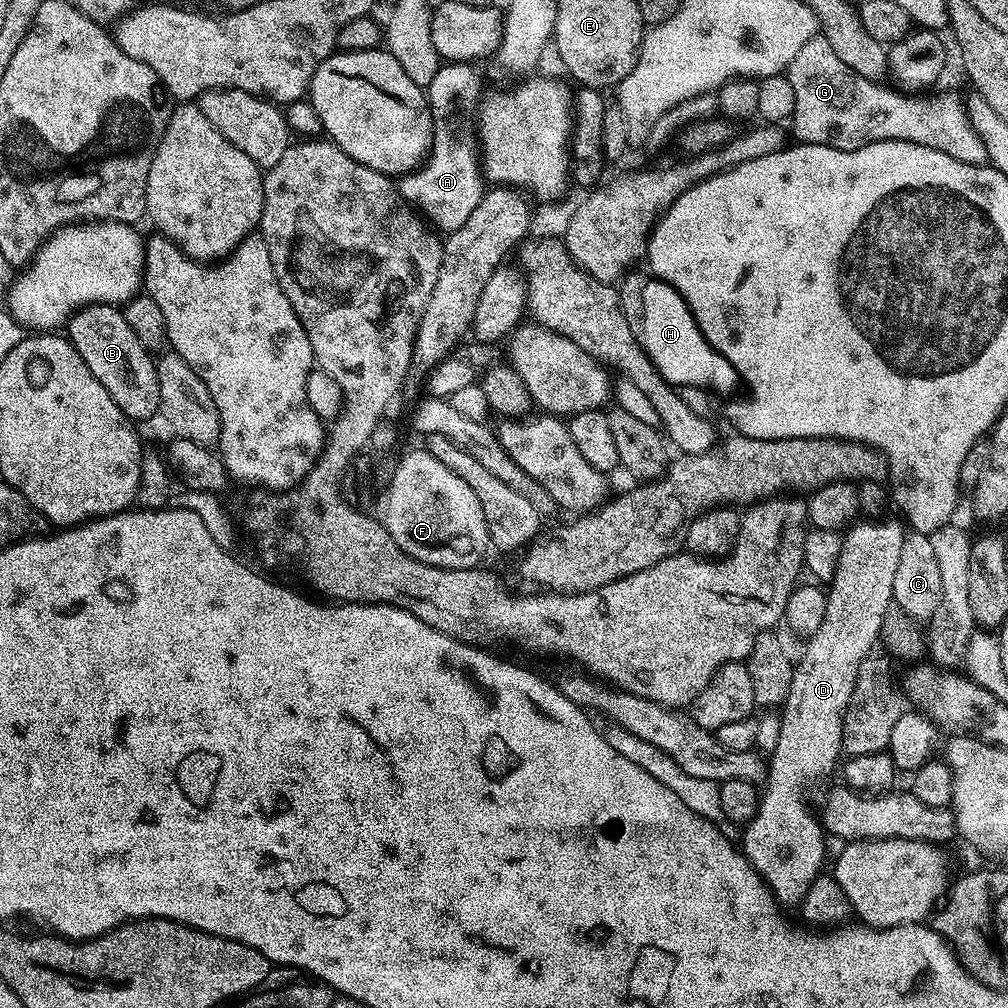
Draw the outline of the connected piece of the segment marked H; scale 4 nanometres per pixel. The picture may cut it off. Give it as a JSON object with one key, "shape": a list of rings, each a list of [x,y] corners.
{"shape":[[[648,280],[640,292],[638,335],[644,352],[650,358],[650,362],[654,362],[658,374],[662,374],[667,384],[679,386],[681,389],[709,388],[712,392],[734,391],[736,384],[738,385],[734,366],[730,366],[730,362],[721,352],[708,345],[682,294],[678,294],[678,290],[674,290],[674,286],[670,286],[665,280]]]}

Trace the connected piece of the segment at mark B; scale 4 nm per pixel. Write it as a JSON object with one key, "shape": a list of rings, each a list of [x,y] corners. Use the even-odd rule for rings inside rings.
{"shape":[[[91,304],[80,308],[66,325],[66,339],[78,350],[82,362],[90,366],[90,374],[106,386],[106,394],[133,422],[148,420],[160,410],[158,374],[153,353],[147,352],[138,342],[138,334],[130,330],[123,311],[111,304]]]}

